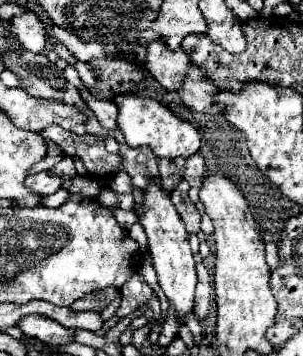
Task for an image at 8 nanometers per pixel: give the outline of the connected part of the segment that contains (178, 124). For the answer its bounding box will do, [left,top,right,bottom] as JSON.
[115,93,201,159]

